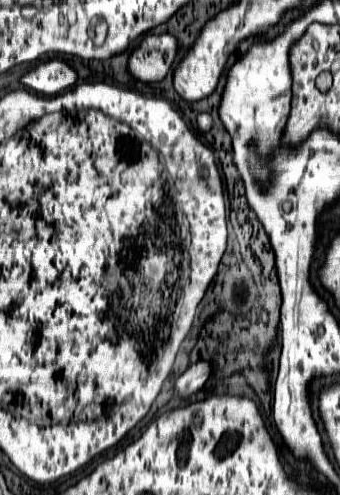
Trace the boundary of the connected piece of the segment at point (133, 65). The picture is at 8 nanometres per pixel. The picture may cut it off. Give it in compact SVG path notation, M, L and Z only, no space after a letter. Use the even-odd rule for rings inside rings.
M146 35L142 43L130 53L128 71L138 81L162 81L176 57L178 41L164 35Z

